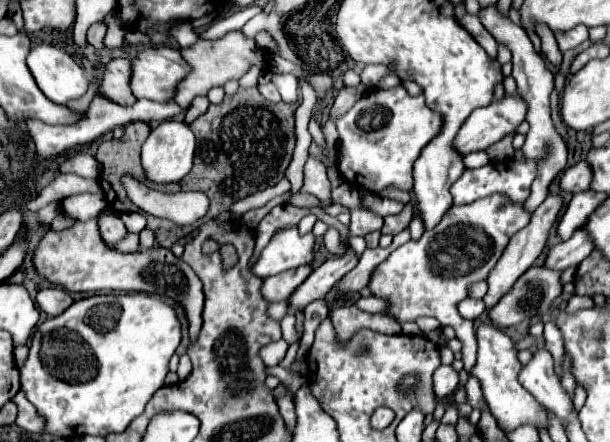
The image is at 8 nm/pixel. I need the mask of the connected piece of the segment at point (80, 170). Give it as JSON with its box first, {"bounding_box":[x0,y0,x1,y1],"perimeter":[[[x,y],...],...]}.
{"bounding_box":[60,154,98,176],"perimeter":[[[74,154],[60,166],[60,172],[72,172],[78,176],[98,176],[98,160],[88,154]]]}

